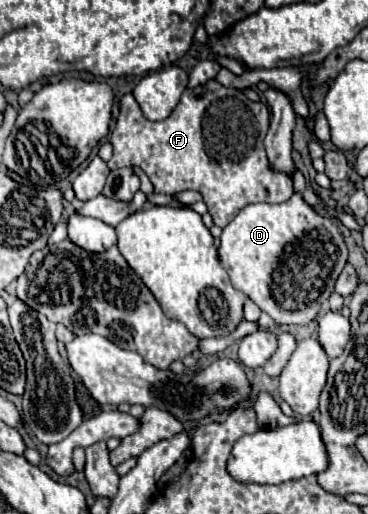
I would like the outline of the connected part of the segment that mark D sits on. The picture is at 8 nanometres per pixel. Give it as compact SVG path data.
M300 171L292 175L292 180L294 198L290 202L248 204L222 230L218 248L234 288L252 298L278 326L316 320L322 302L334 292L336 280L348 262L348 246L338 224L316 214L302 200L307 183Z

